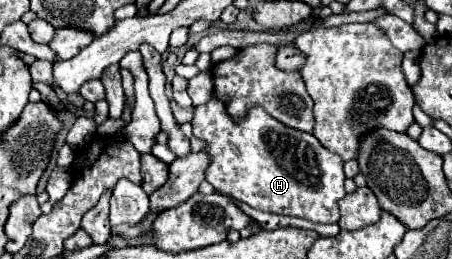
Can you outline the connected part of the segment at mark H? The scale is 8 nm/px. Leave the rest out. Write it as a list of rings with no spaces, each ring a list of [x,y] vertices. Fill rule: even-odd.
[[[211,97],[205,105],[195,107],[193,115],[193,135],[201,141],[205,141],[205,153],[209,155],[209,167],[205,171],[207,181],[223,195],[231,195],[243,203],[247,203],[253,209],[277,213],[277,215],[291,215],[309,219],[313,223],[337,223],[339,221],[339,207],[337,201],[345,197],[343,189],[343,159],[339,159],[335,153],[327,151],[311,133],[295,131],[279,121],[273,121],[273,117],[263,107],[251,107],[247,115],[239,121],[235,121],[221,97]]]

